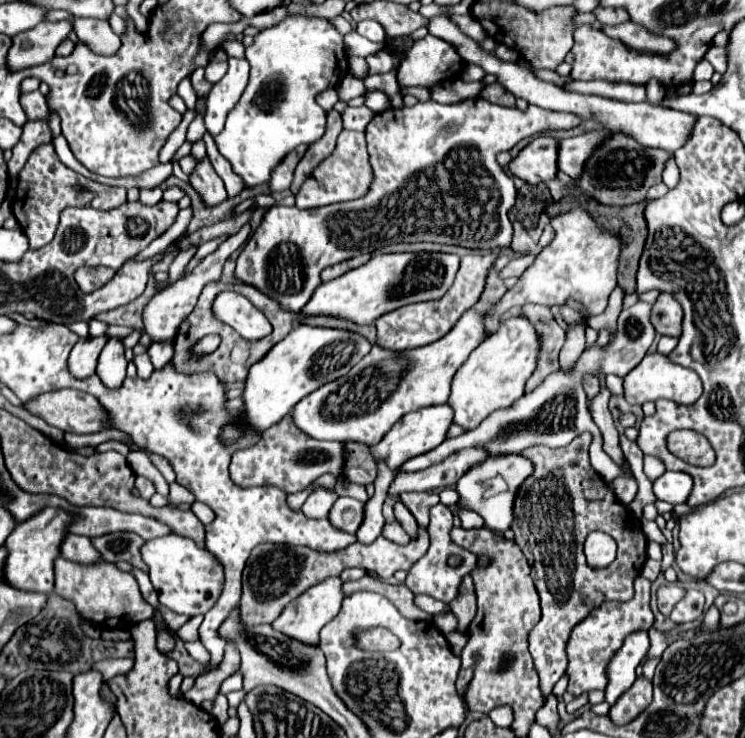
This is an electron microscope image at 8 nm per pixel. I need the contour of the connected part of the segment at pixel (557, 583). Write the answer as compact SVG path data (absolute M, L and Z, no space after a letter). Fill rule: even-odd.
M584 431L580 437L576 437L566 447L560 447L560 449L528 447L520 453L522 457L532 461L534 471L520 485L520 489L516 493L516 499L514 499L514 515L516 517L514 517L510 529L516 533L516 543L520 545L520 549L524 553L528 553L528 559L530 559L530 551L532 551L530 565L536 573L534 585L536 585L536 589L540 593L540 601L542 601L542 619L530 631L528 641L530 641L530 653L534 657L534 667L540 675L540 691L542 691L544 703L546 703L548 695L552 693L552 687L556 685L556 681L566 671L564 647L566 647L566 639L570 637L570 631L574 629L574 625L580 623L594 607L598 607L598 603L602 603L606 599L616 599L616 601L632 599L634 597L634 579L638 577L638 573L642 571L642 565L646 561L648 539L642 533L640 519L636 519L632 515L632 511L614 497L608 483L592 469L590 459L588 459L590 443L592 443L592 435L588 431ZM540 507L548 507L546 513L540 513ZM592 531L604 531L610 537L618 539L618 557L608 567L594 569L586 563L582 547L584 547L584 539Z

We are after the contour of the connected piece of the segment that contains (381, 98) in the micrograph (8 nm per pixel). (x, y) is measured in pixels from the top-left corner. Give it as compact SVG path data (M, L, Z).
M366 91L364 105L374 113L382 113L388 109L388 95L384 91Z

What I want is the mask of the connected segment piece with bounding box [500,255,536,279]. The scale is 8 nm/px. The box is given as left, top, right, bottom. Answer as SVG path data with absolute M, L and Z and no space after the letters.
M516 255L516 257L510 261L510 265L502 269L502 273L500 273L502 279L512 277L512 275L516 275L516 277L522 275L522 273L524 273L532 263L534 263L534 259L536 259L536 255L522 255L522 257Z

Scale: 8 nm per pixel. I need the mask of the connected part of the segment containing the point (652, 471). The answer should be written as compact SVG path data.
M644 455L644 473L646 473L646 477L648 477L650 481L658 479L664 471L666 471L666 469L664 469L664 463L662 463L658 457L654 457L654 455Z

